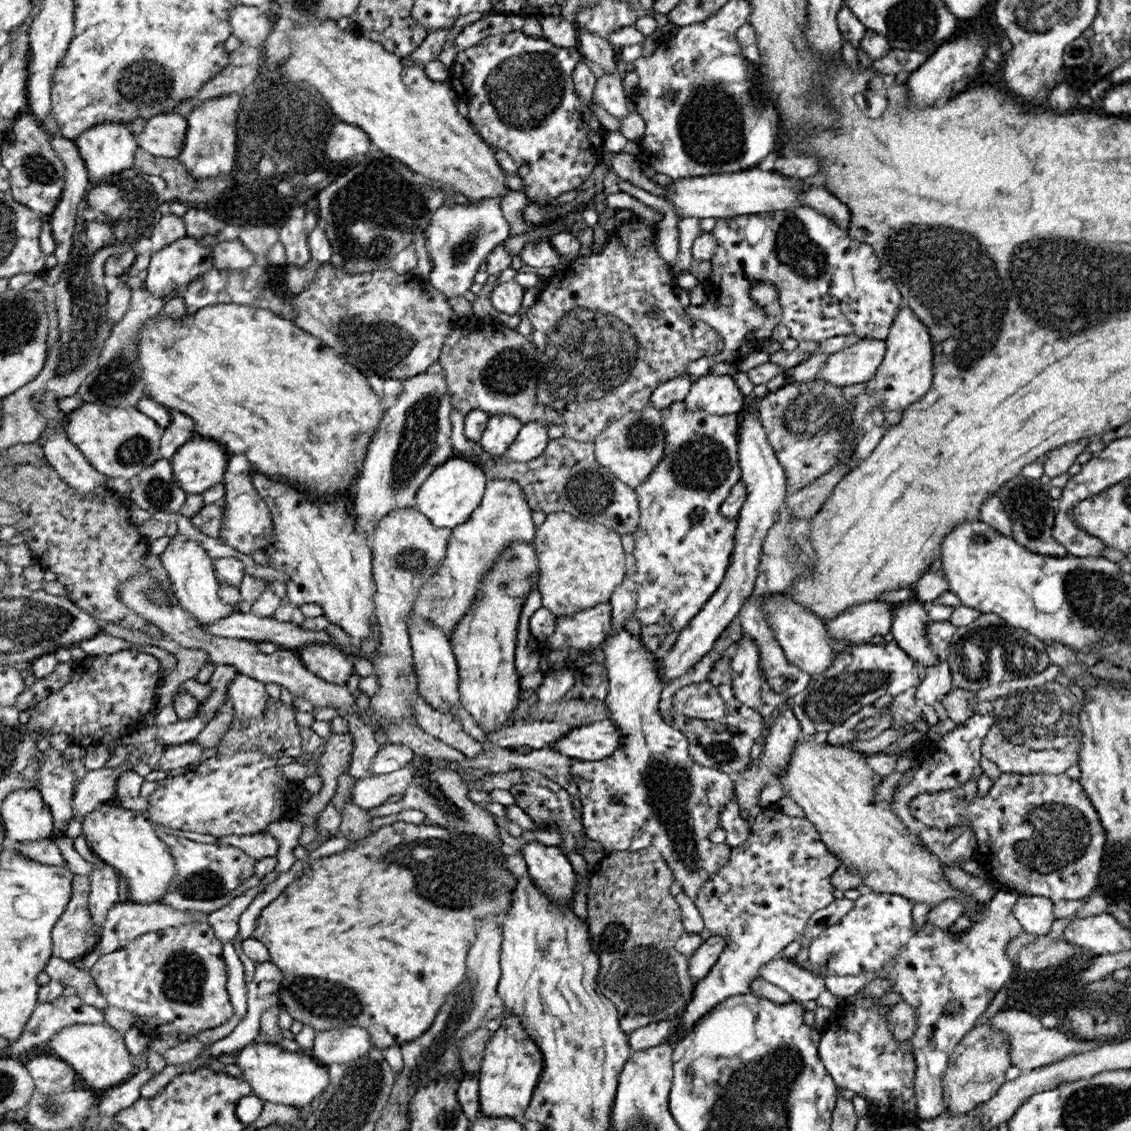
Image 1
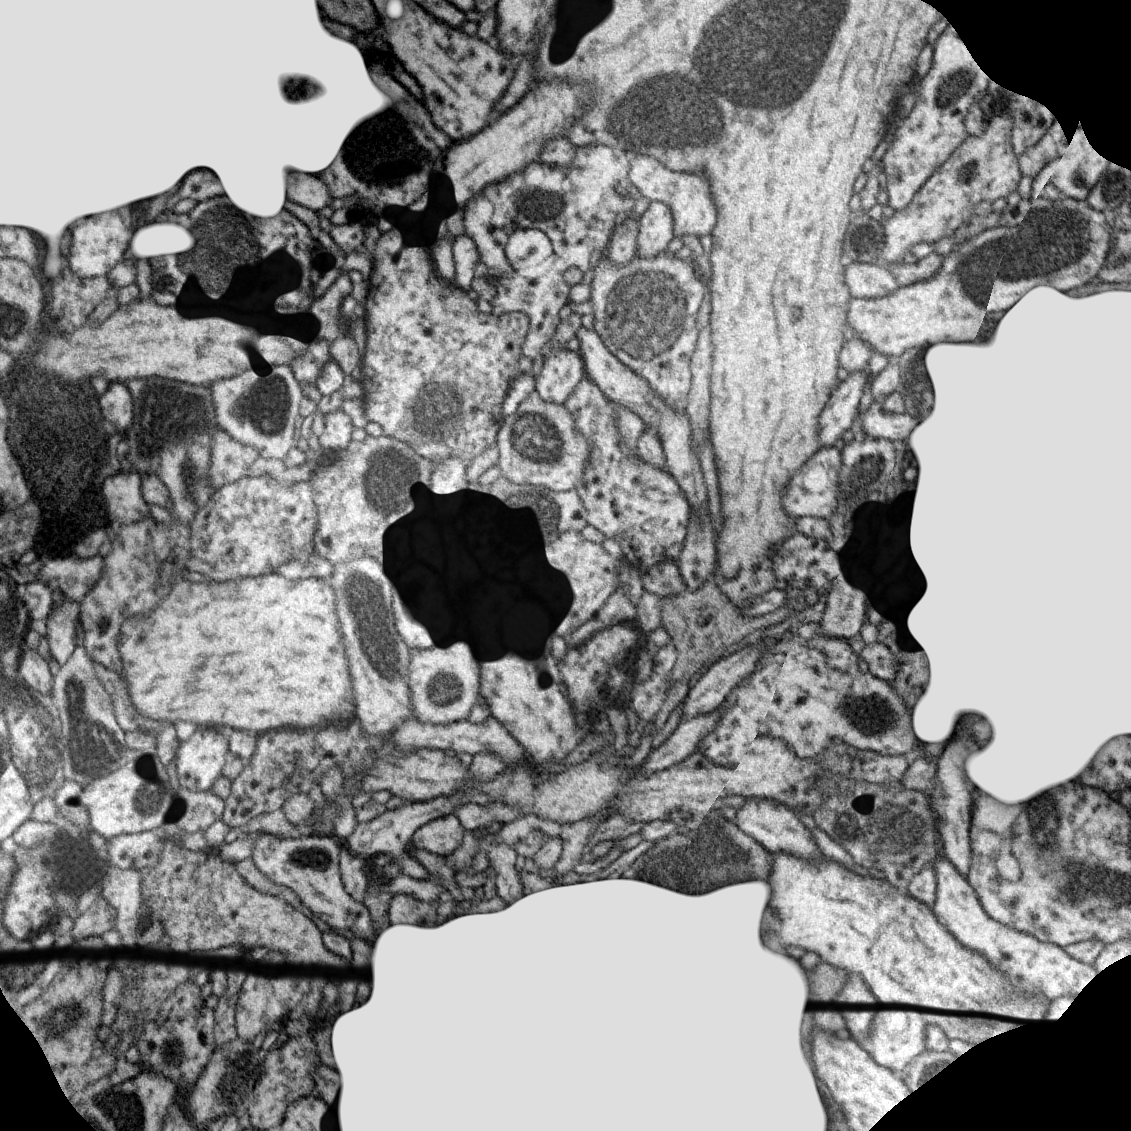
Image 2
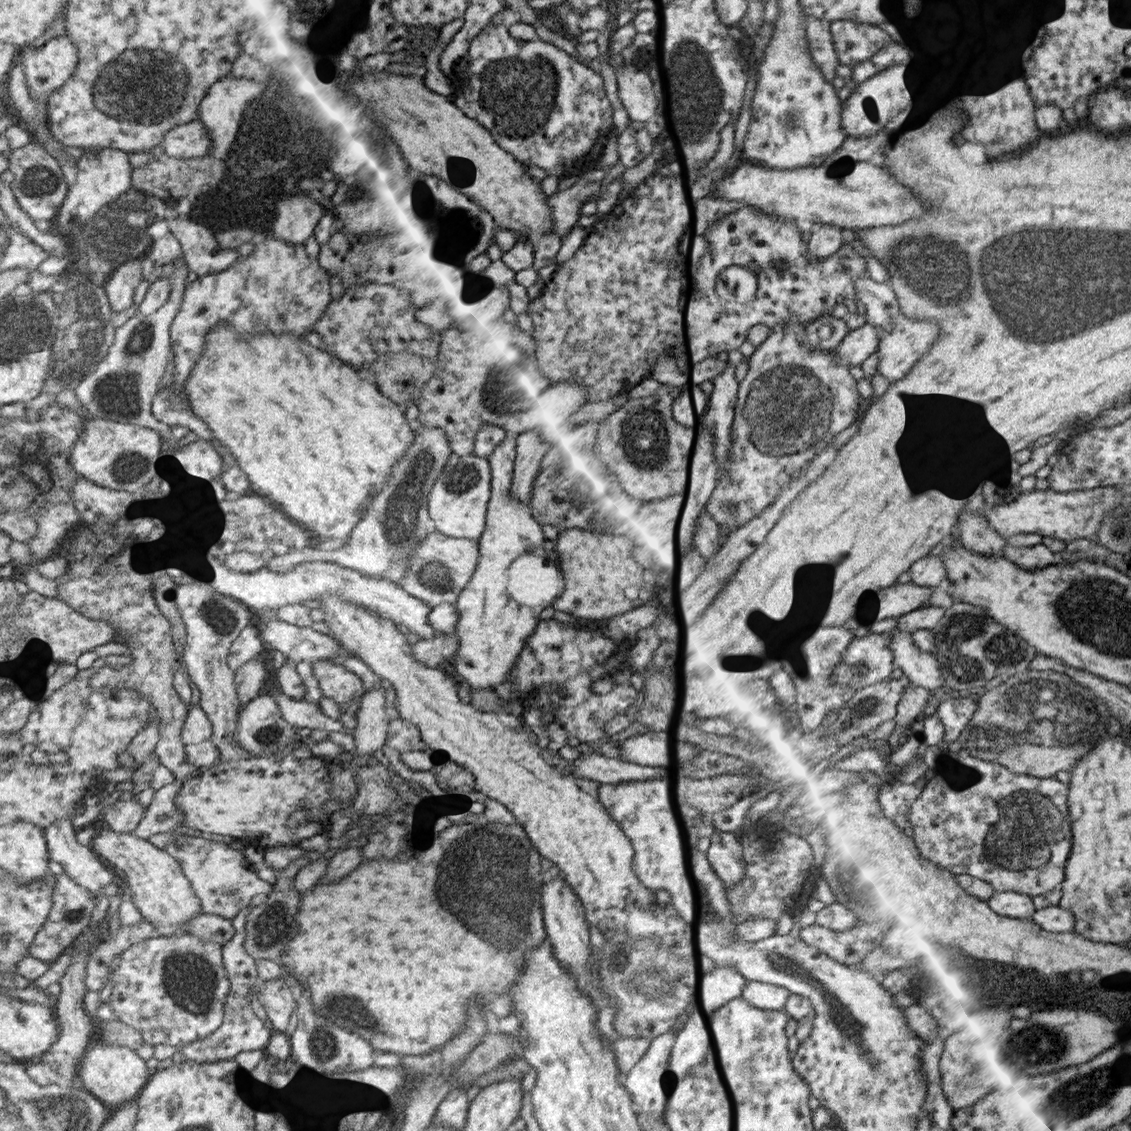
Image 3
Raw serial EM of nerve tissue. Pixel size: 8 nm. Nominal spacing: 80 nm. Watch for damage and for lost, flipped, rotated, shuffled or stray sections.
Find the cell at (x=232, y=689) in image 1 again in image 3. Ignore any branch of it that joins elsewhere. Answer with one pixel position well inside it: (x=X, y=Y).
(x=263, y=732)

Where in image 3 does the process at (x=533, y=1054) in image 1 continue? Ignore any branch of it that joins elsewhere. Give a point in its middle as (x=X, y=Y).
(x=498, y=1106)

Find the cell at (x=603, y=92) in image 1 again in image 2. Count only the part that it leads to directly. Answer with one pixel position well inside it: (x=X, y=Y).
(x=299, y=185)

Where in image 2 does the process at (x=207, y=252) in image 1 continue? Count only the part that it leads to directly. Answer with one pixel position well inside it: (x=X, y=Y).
(x=62, y=625)

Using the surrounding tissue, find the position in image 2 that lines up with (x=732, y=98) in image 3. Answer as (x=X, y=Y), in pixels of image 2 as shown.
(x=403, y=110)

